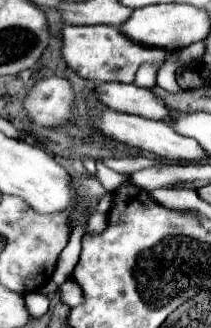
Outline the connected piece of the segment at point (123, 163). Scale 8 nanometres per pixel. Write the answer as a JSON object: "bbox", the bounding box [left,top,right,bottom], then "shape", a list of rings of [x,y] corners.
{"bbox":[101,156,161,174],"shape":[[[137,156],[137,158],[101,158],[101,162],[103,162],[105,166],[109,166],[111,170],[121,172],[121,174],[133,174],[135,170],[161,164],[159,160],[147,160],[147,158],[143,158],[143,156]]]}

